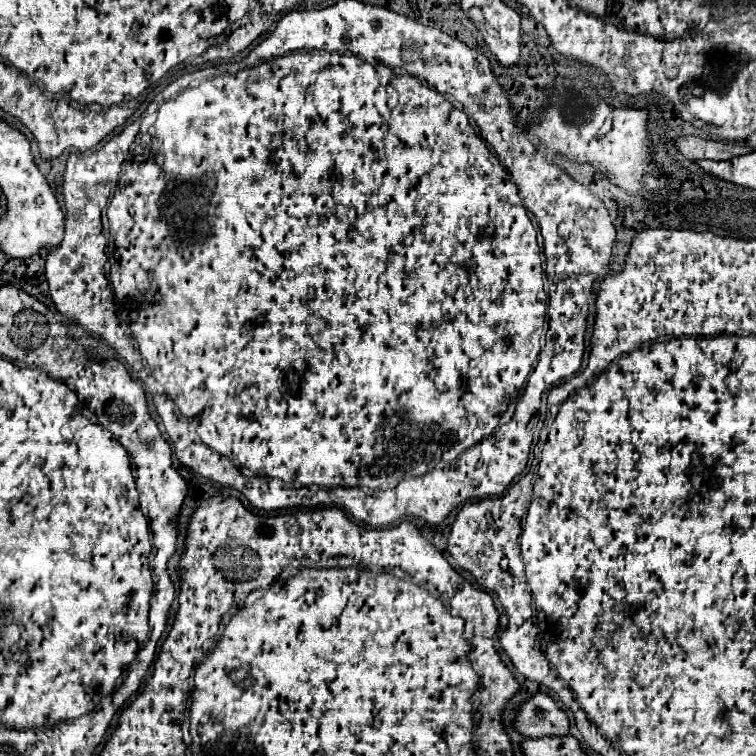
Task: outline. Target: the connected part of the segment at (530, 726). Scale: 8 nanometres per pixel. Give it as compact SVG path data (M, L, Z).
M537 692L519 710L515 728L527 738L569 736L569 718L547 694Z

